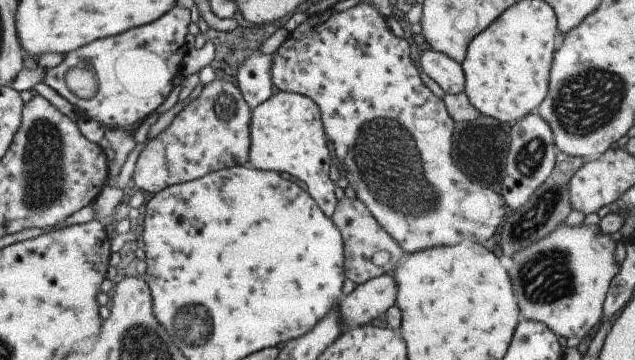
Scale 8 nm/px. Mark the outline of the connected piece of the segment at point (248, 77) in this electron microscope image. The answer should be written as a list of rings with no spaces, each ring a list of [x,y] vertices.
[[[256,52],[238,66],[235,84],[250,111],[272,95],[270,76],[272,62],[273,54]]]

